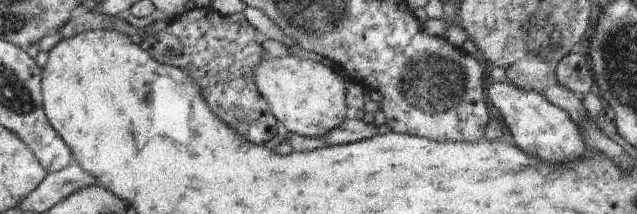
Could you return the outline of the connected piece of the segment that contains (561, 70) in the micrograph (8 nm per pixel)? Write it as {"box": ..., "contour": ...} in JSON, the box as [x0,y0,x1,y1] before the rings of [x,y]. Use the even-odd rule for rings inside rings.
{"box":[555,48,595,97],"contour":[[[578,48],[557,62],[555,74],[564,87],[583,97],[592,91],[592,85],[595,83],[591,65],[584,50]]]}

